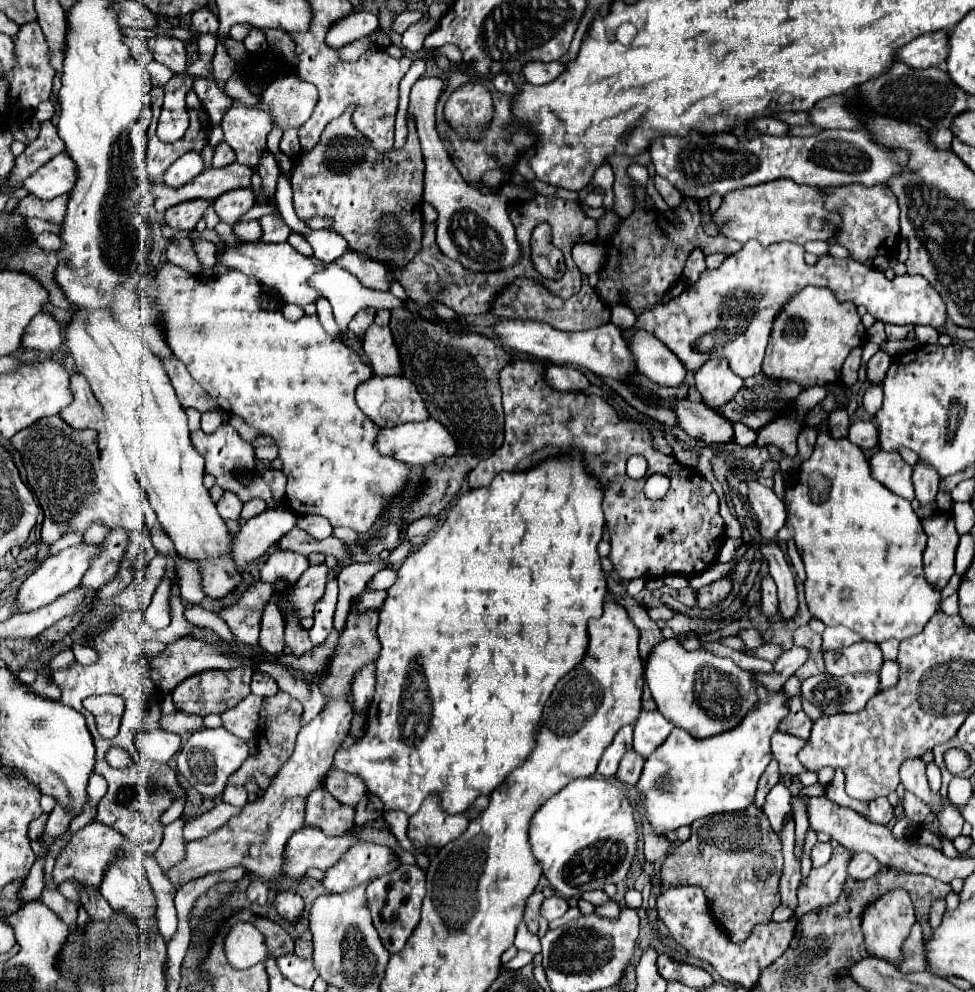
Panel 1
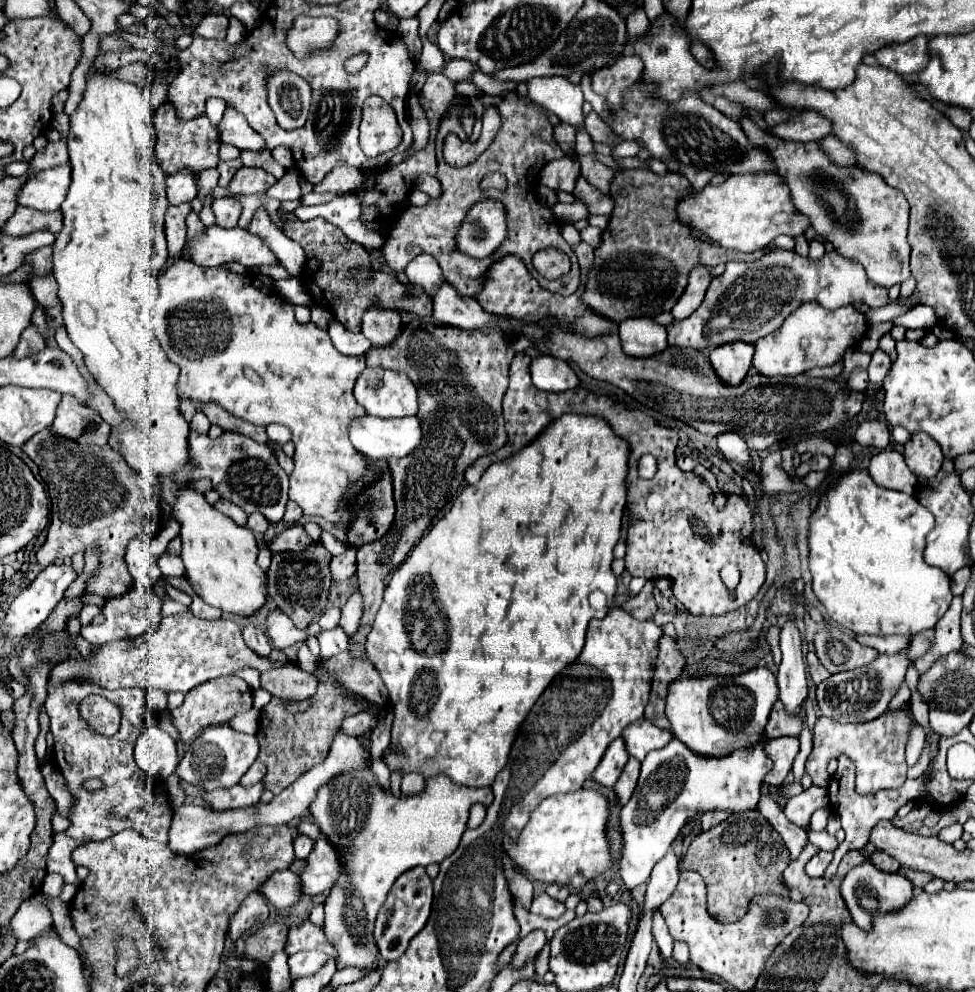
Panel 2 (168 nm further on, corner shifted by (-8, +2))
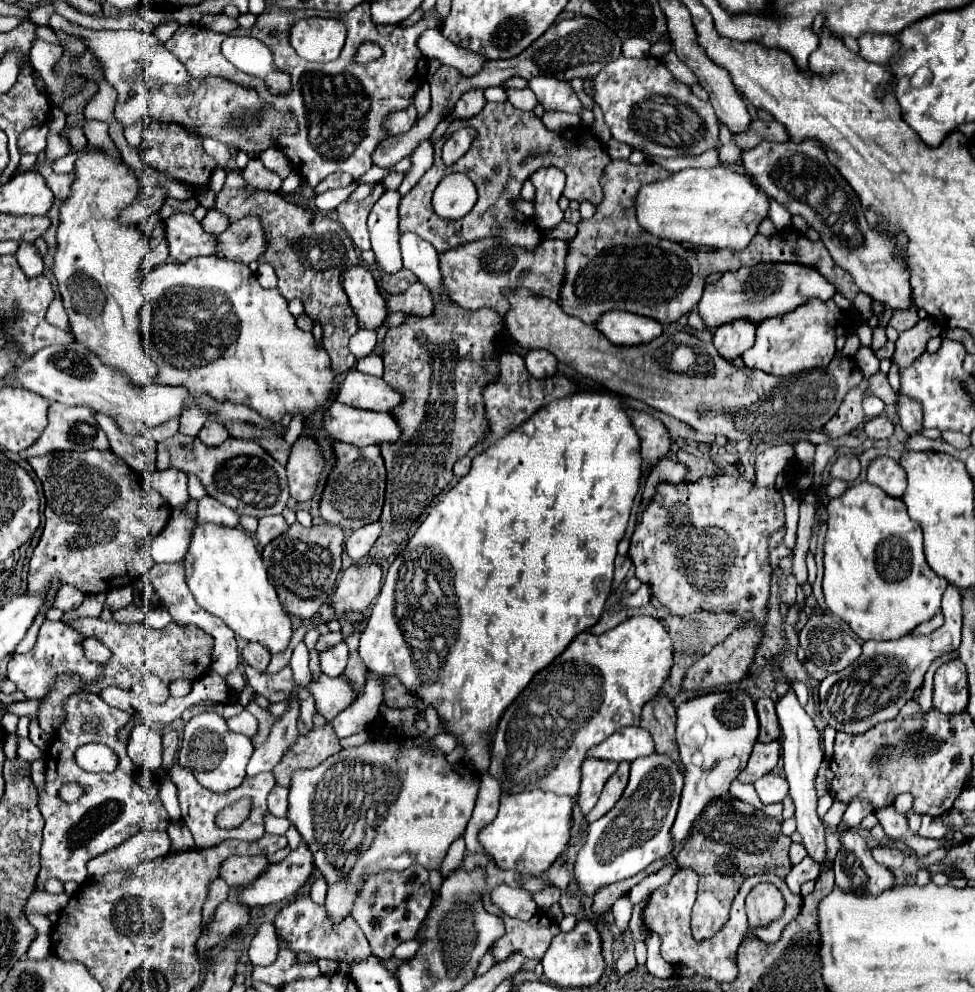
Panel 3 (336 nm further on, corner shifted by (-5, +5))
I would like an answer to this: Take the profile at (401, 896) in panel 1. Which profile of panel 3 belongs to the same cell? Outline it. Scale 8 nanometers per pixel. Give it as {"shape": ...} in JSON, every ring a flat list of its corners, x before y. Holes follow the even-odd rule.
{"shape":[[414,864,402,872,382,870,378,874,366,876,366,880,354,900,352,918,366,934,366,938,372,946,372,952,382,960,388,960,388,958,392,958,398,944,412,940,418,934,420,924,424,922,424,918,432,906,432,900,434,900,434,894,432,894,430,882,428,882,426,868]]}

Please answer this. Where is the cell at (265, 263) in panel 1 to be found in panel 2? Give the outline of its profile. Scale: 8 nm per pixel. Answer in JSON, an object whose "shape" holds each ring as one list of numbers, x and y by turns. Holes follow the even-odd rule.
{"shape":[[211,225,211,227,207,227,205,237,189,239,187,247,189,247,191,261,195,261,197,265,203,265,203,267,217,267,217,265,225,265,225,263,231,263,231,261,239,261,245,267,279,265,279,259,269,249,267,241,263,241,261,237,249,233,247,229,223,229,223,227]]}

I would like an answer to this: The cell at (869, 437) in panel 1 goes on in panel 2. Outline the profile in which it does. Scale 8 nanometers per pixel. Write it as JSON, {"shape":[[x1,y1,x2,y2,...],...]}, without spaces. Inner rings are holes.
{"shape":[[863,421,855,433,855,441,865,447,885,449,891,441,889,427,883,421]]}

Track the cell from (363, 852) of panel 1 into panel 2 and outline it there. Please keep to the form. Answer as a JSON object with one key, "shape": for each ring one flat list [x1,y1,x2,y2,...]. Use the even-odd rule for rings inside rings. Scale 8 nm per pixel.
{"shape":[[317,839,311,855,307,857,307,869,301,873,303,893,317,895,331,891,339,875,343,873,341,853,329,839]]}

